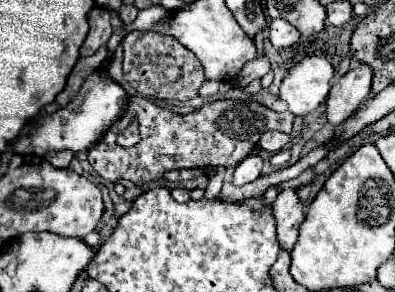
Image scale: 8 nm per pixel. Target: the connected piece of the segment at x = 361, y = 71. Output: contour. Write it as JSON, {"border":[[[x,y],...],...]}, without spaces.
{"border":[[[351,60],[351,68],[343,74],[327,96],[327,120],[339,128],[369,96],[371,92],[371,68],[359,60]]]}

